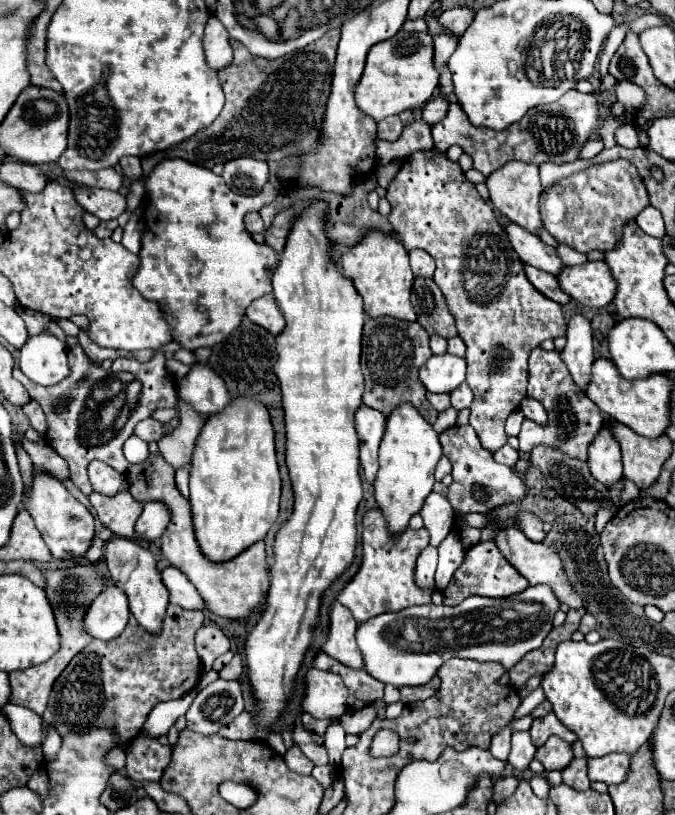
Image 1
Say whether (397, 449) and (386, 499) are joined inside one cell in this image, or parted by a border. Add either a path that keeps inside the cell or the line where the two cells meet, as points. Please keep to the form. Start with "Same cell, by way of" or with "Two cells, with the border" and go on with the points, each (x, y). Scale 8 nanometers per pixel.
Same cell, by way of (391, 474)

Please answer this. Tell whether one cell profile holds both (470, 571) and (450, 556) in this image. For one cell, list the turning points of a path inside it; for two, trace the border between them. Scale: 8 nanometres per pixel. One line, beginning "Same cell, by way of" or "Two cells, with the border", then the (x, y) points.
Two cells, with the border (442, 591), (445, 591), (447, 589), (449, 582), (453, 579), (454, 573), (461, 567), (462, 561), (465, 560), (465, 554), (467, 550)

